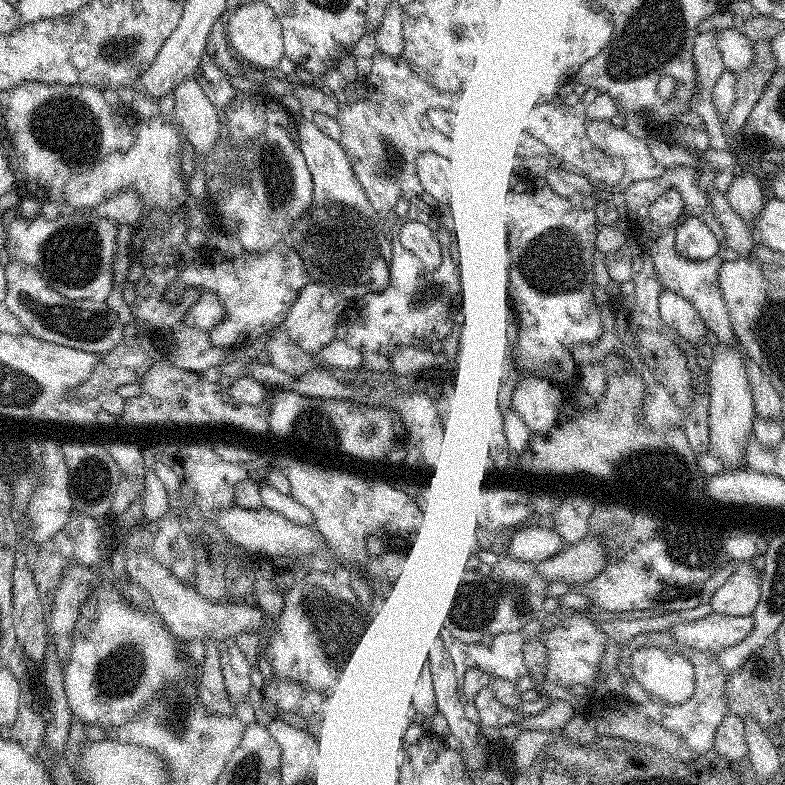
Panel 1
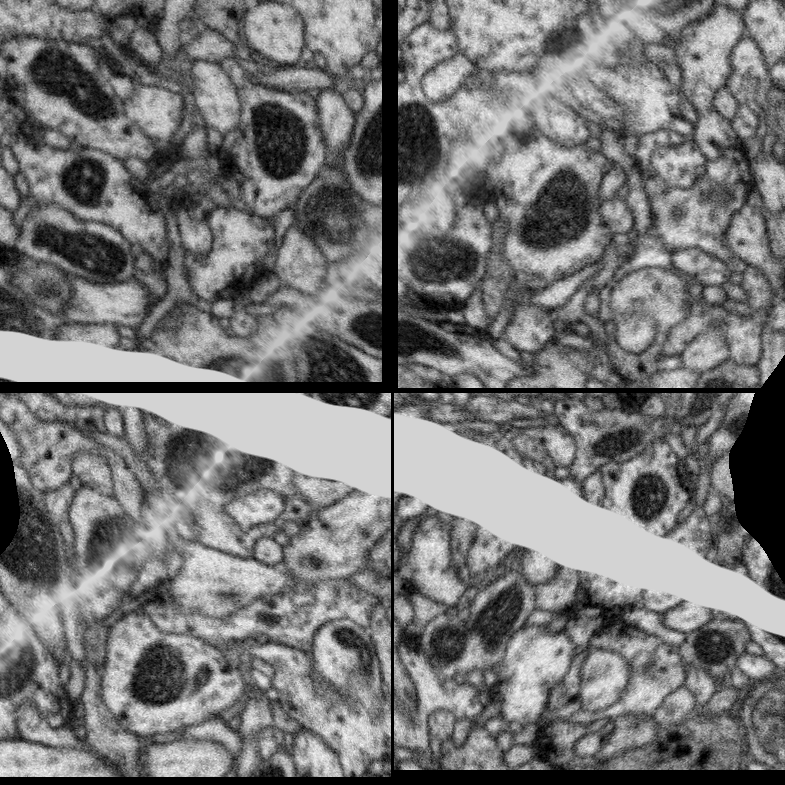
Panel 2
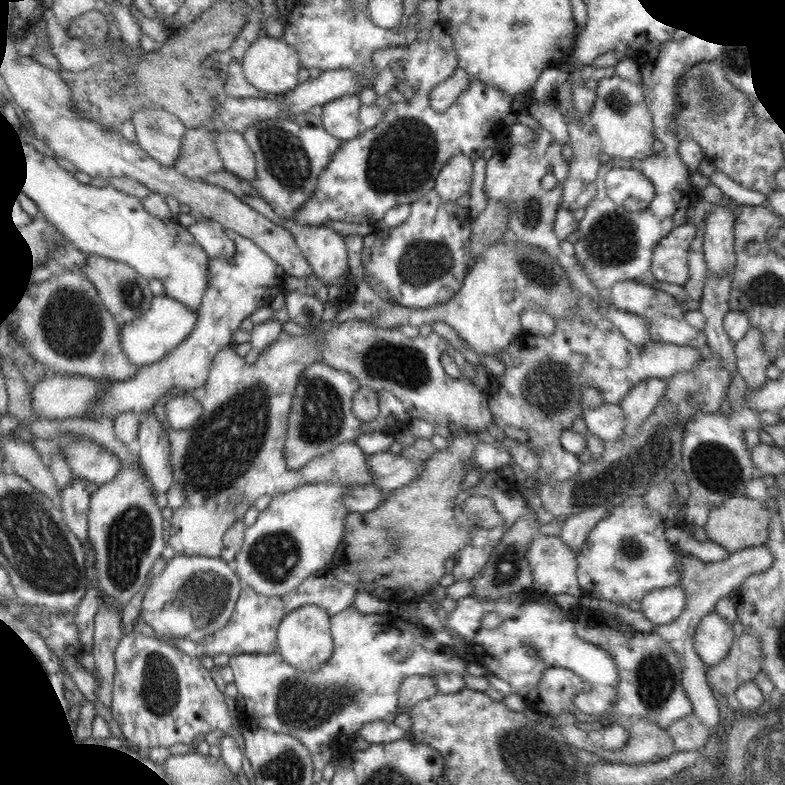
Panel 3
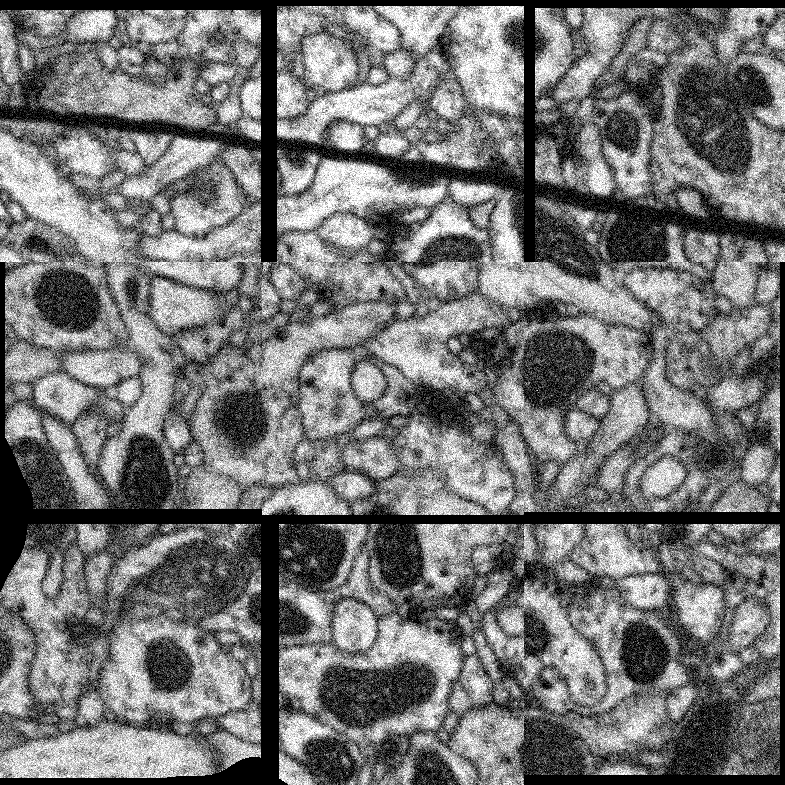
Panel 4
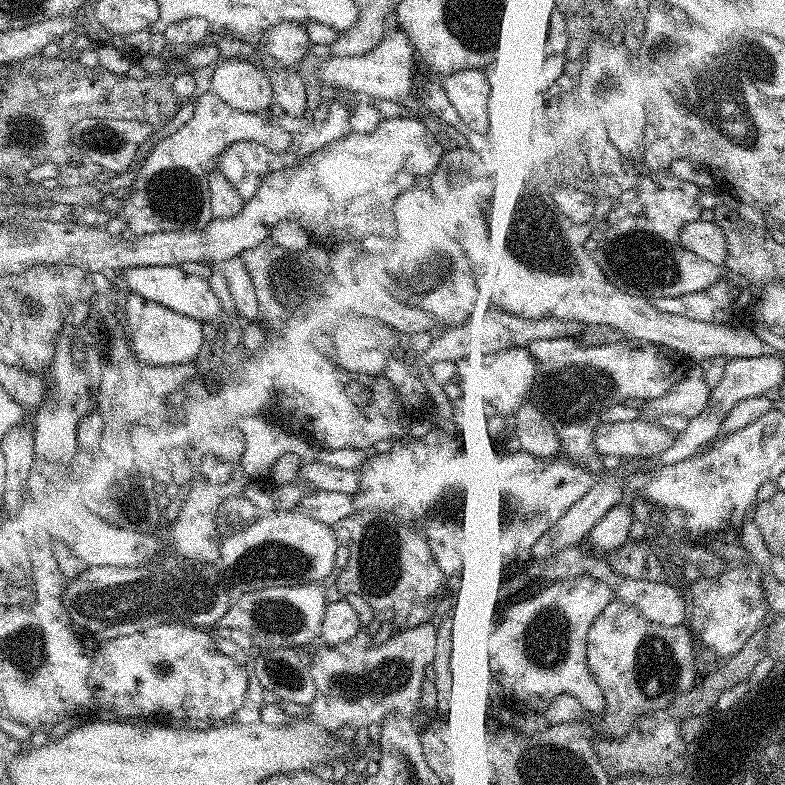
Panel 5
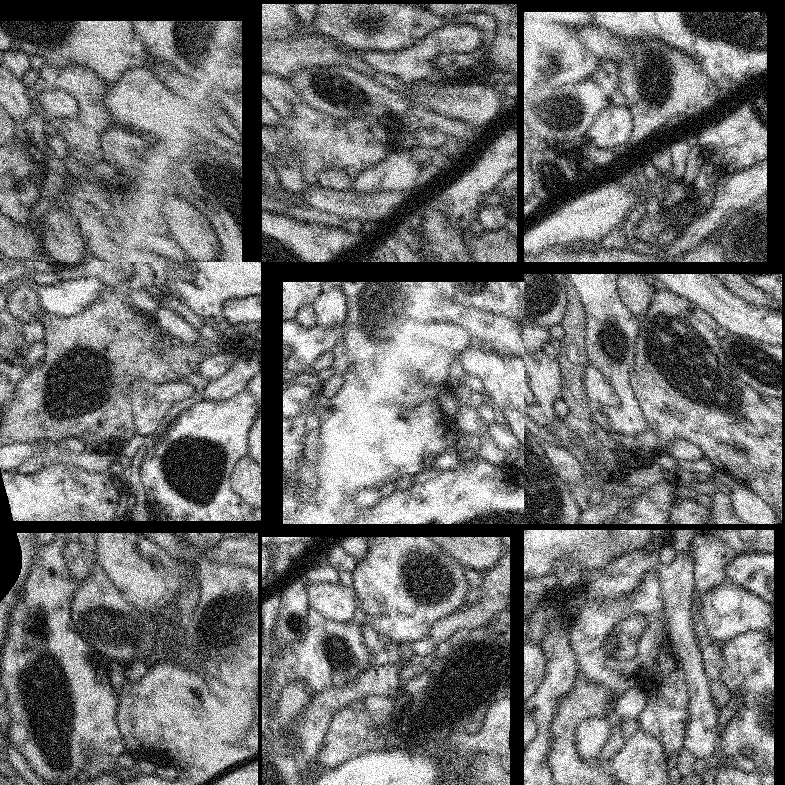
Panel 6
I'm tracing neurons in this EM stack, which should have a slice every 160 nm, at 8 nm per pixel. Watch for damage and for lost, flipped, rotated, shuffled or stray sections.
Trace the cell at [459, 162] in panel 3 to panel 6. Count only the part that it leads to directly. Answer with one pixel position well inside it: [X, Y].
[194, 234]

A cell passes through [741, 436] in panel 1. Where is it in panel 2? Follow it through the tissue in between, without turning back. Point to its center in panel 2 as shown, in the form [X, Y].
[707, 351]

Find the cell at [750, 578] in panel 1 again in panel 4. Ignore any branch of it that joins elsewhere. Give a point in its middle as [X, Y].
[649, 592]

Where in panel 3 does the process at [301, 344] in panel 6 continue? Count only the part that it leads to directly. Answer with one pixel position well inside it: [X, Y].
[102, 221]

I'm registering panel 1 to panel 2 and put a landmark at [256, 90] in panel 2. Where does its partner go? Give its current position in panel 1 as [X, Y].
[238, 108]

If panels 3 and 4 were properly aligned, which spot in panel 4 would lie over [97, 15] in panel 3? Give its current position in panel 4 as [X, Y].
[94, 48]

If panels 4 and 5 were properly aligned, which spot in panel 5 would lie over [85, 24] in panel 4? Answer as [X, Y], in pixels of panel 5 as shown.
[58, 25]

